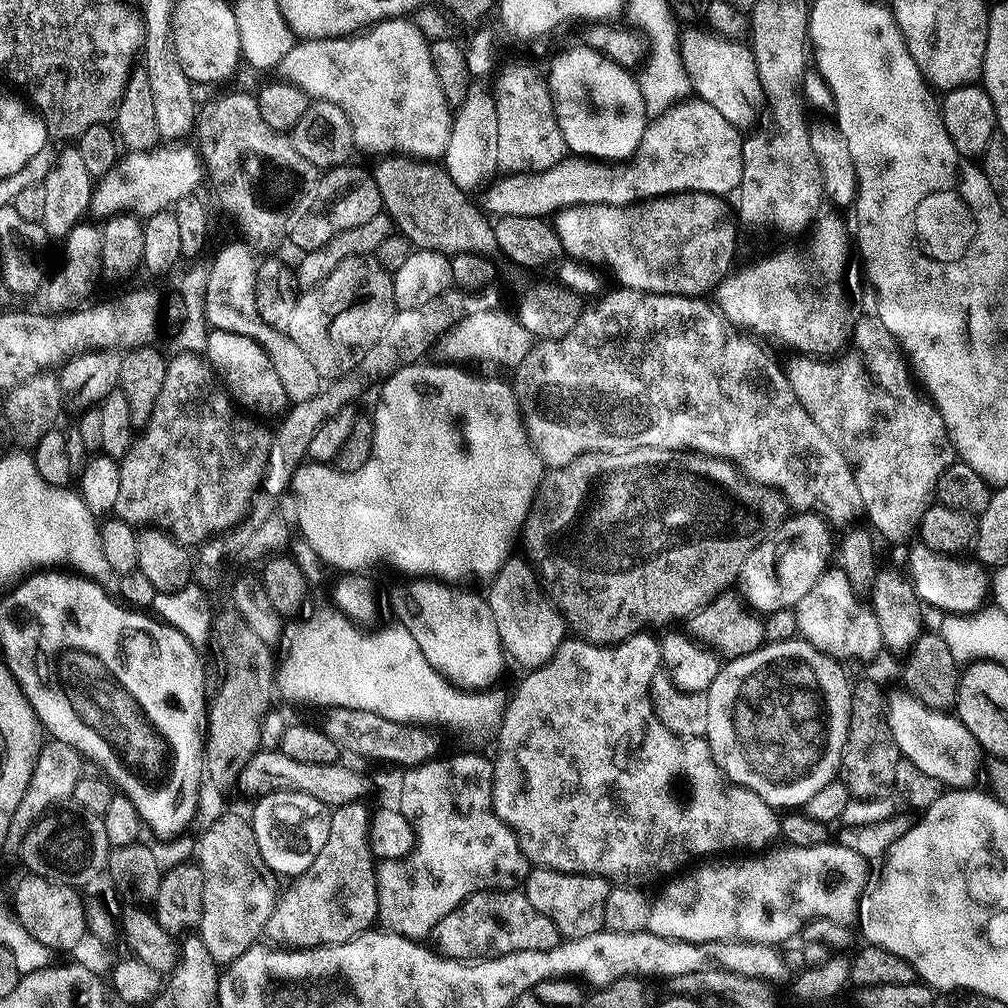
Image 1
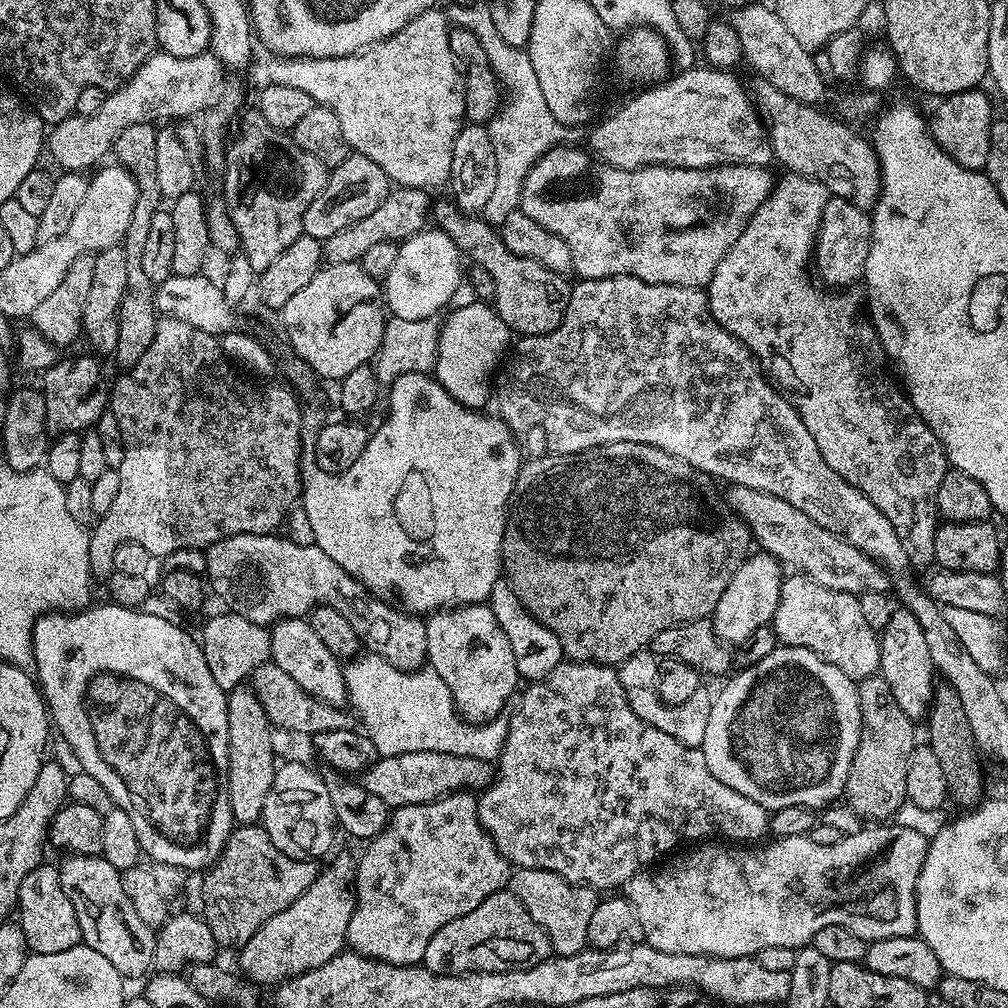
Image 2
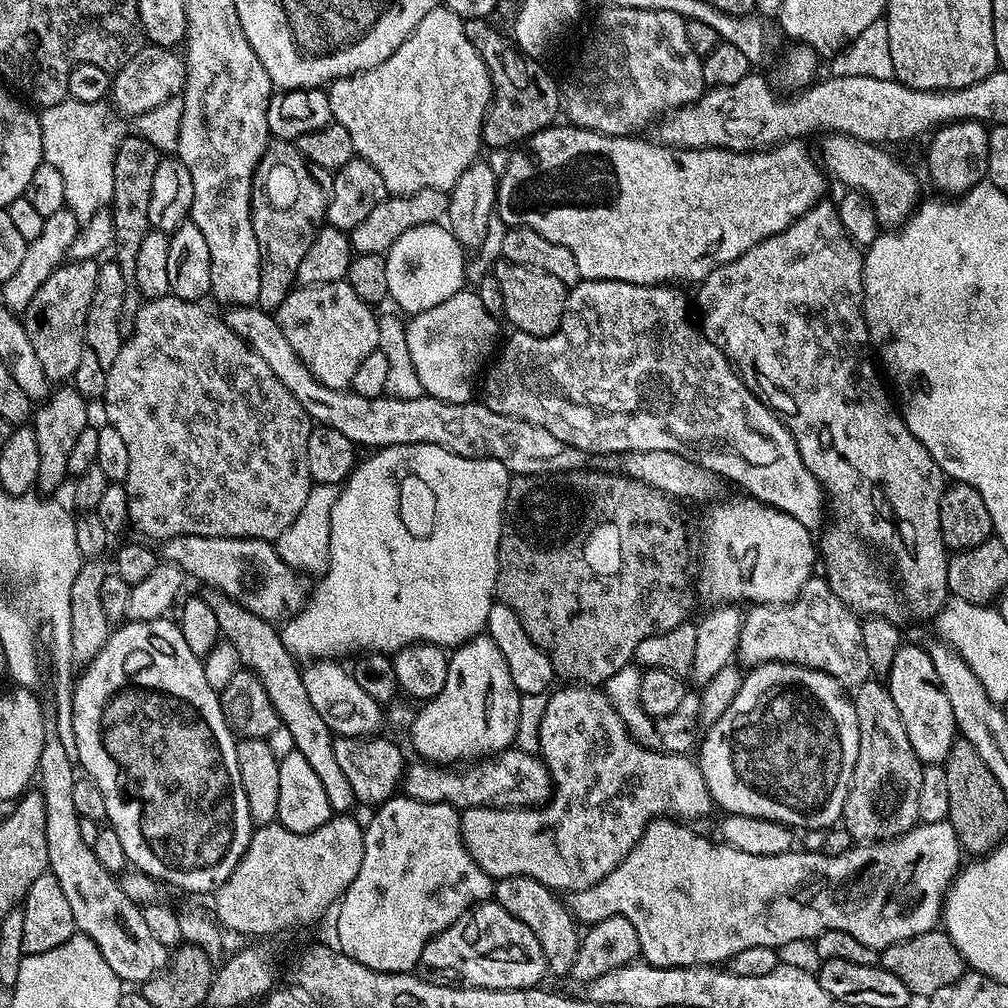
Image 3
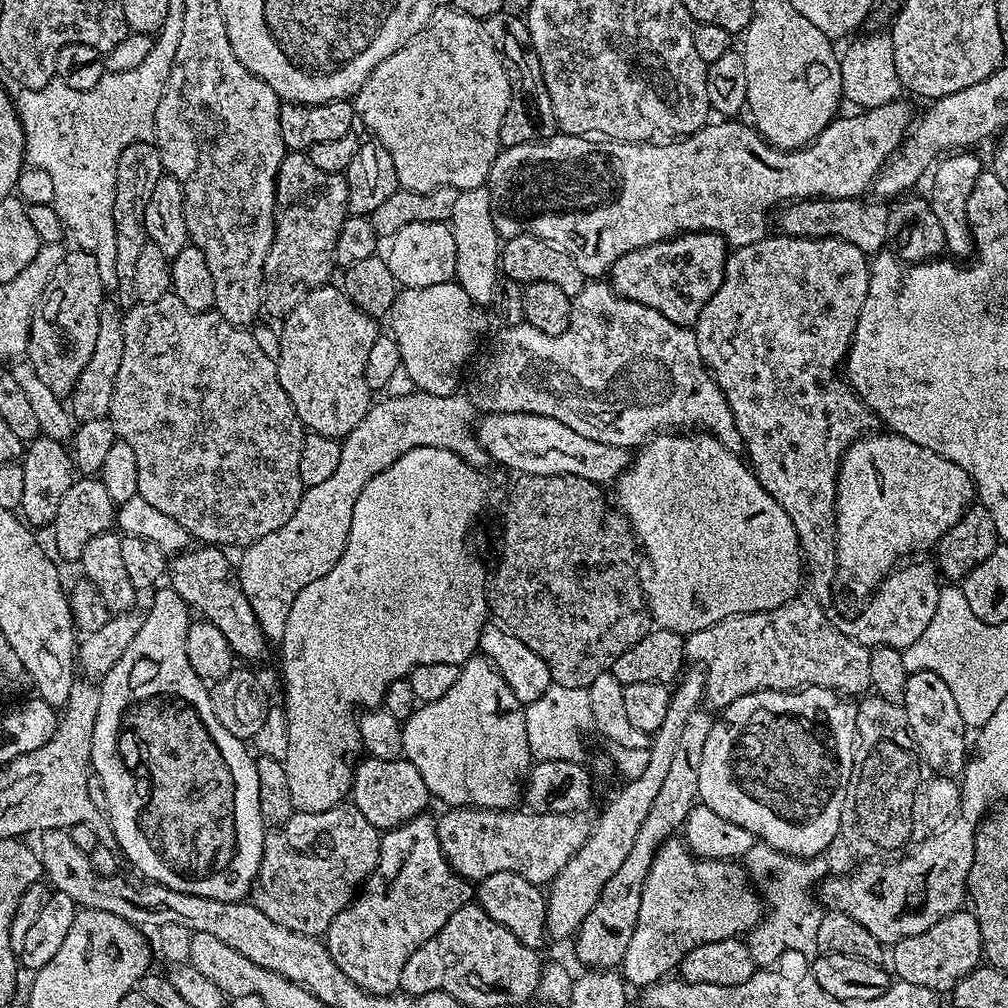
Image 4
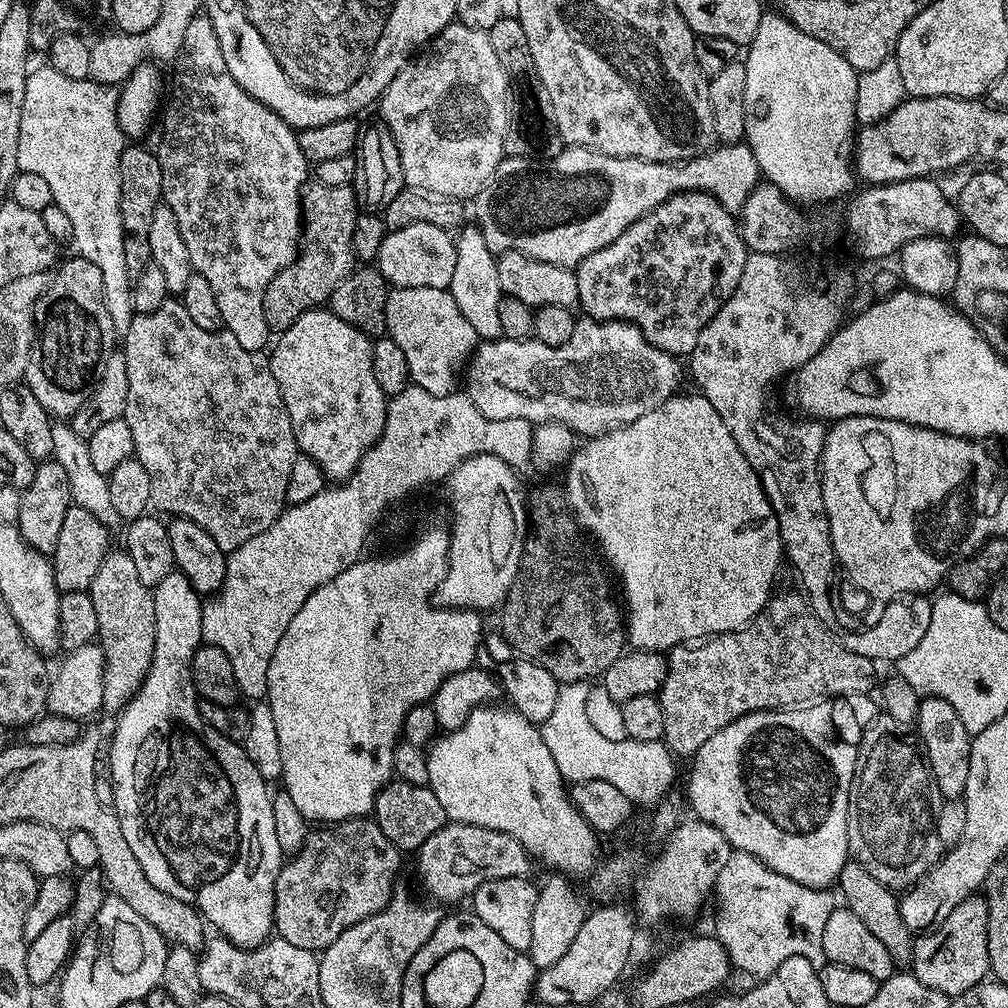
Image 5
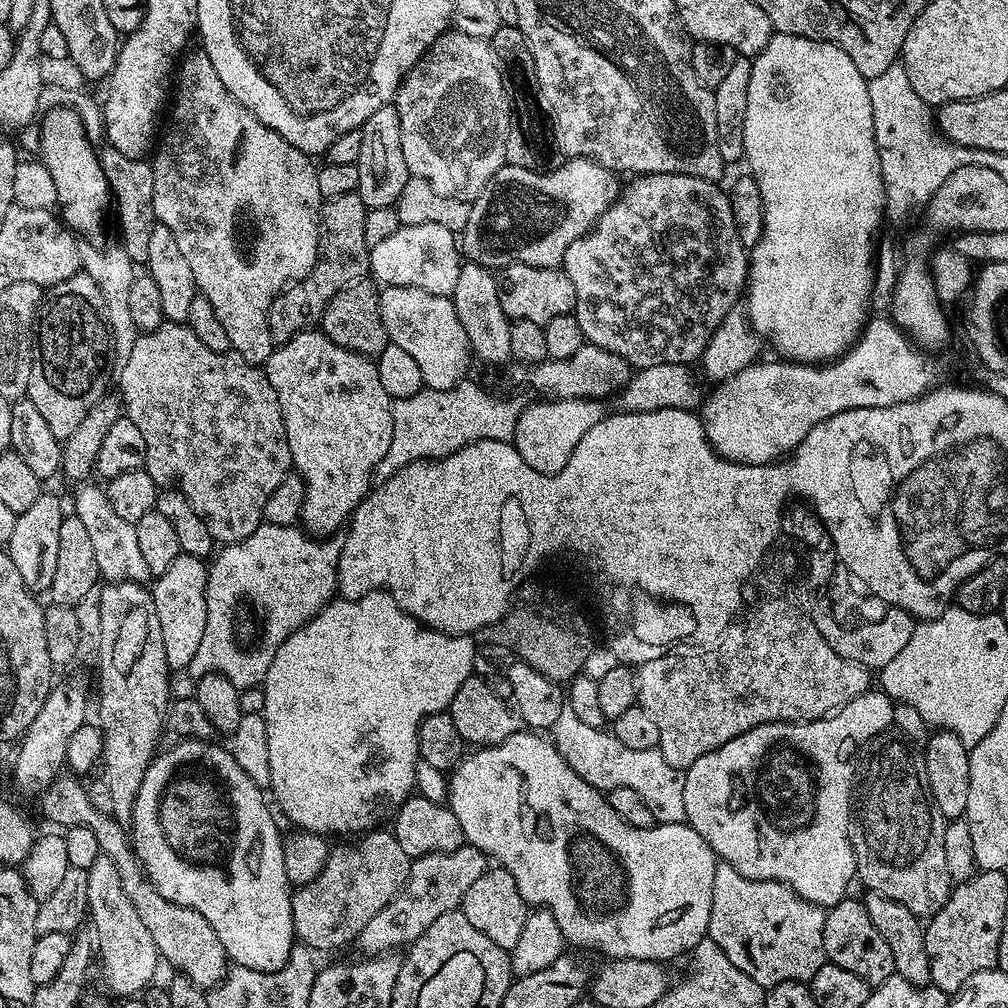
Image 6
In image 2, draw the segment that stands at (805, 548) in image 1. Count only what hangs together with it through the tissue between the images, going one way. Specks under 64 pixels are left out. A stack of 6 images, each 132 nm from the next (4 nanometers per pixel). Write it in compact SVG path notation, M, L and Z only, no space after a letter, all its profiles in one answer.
M767 554L759 555L749 555L734 578L730 578L730 586L722 590L722 598L718 598L718 606L710 617L717 638L729 646L739 646L754 634L754 630L771 625L774 610L778 610L781 561Z

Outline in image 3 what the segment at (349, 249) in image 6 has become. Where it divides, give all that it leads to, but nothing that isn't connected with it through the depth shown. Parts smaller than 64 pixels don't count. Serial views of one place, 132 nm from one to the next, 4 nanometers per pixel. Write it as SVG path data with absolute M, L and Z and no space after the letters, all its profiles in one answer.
M273 139L269 143L268 149L264 152L260 165L256 168L256 173L252 179L252 225L254 226L254 234L258 238L258 246L260 247L260 285L258 286L258 304L265 312L275 313L282 301L287 298L288 293L292 291L296 284L296 271L298 266L302 266L302 258L306 258L306 250L310 250L310 242L314 242L314 238L318 234L318 230L325 223L328 214L328 198L329 193L326 191L332 187L333 173L329 169L322 166L314 166L314 162L310 162L310 158L306 158L296 148L295 143L287 140Z

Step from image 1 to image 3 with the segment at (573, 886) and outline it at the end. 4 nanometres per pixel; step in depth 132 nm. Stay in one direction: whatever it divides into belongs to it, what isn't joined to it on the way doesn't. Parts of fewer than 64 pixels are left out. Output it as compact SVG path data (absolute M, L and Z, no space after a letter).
M511 876L495 881L494 900L510 910L518 922L526 922L526 926L534 930L534 938L538 938L538 946L542 946L544 951L548 972L567 977L574 966L574 958L578 958L582 935L581 929L576 929L578 921L572 916L567 903L552 889L529 876Z

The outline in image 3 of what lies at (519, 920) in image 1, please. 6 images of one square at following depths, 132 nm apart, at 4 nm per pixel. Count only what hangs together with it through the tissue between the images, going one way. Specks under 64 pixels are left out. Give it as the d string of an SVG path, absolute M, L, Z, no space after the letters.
M485 902L469 908L450 927L430 940L422 950L419 967L425 968L423 971L437 982L455 984L461 988L489 988L490 990L534 988L543 981L540 979L548 972L544 951L542 946L538 946L538 938L534 938L534 930L530 930L526 922L518 922L518 918L510 914L510 910L495 902Z

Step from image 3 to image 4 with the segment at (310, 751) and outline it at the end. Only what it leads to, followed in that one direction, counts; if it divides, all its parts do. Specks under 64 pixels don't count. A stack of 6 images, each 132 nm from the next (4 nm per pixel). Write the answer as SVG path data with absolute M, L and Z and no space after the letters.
M192 546L187 552L177 552L171 557L166 580L193 613L200 612L196 614L226 634L226 642L230 642L239 659L241 656L244 660L260 660L267 654L270 641L264 637L262 626L258 626L258 618L254 618L250 602L246 602L233 561L231 564L224 552L227 551L220 546Z

